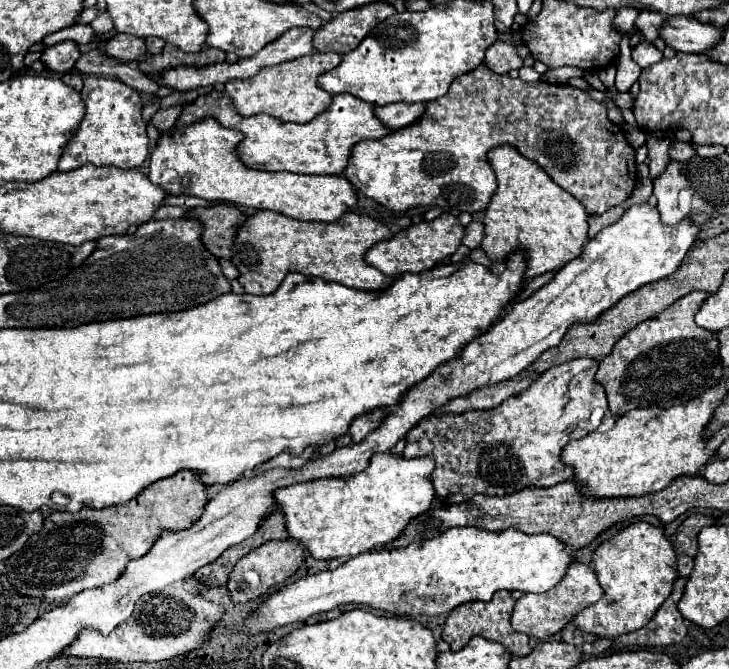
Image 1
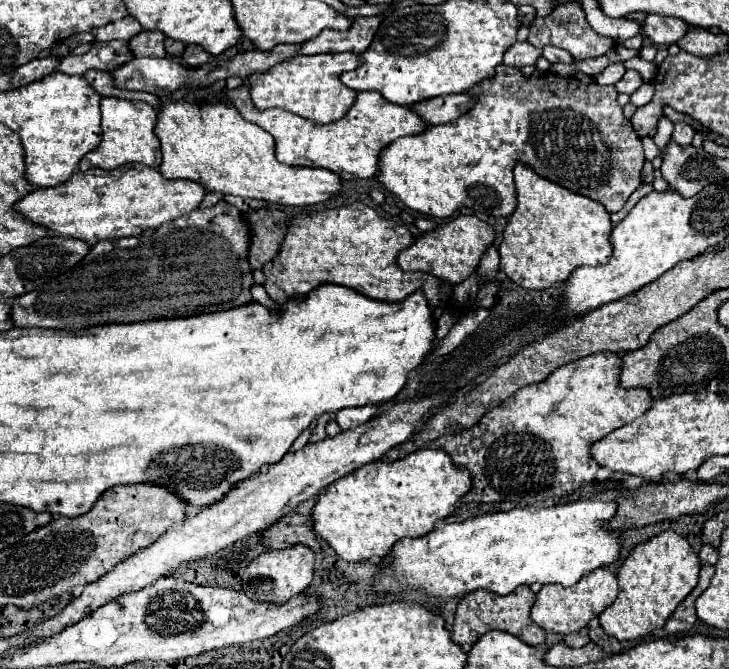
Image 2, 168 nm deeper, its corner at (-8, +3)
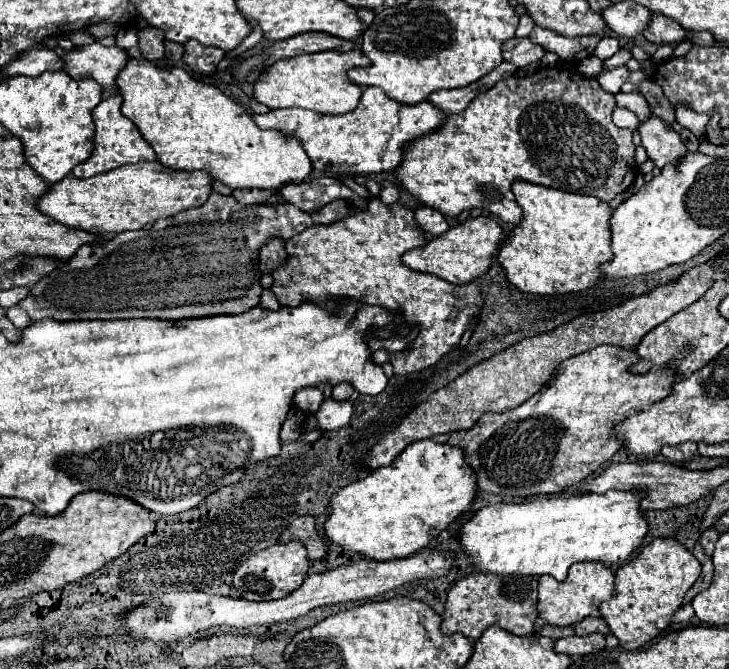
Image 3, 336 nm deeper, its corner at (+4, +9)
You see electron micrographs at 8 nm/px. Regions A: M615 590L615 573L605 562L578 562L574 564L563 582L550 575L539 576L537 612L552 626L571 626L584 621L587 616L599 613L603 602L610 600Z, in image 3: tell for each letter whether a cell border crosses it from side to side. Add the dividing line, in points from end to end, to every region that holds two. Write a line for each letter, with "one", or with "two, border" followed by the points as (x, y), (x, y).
A: one

